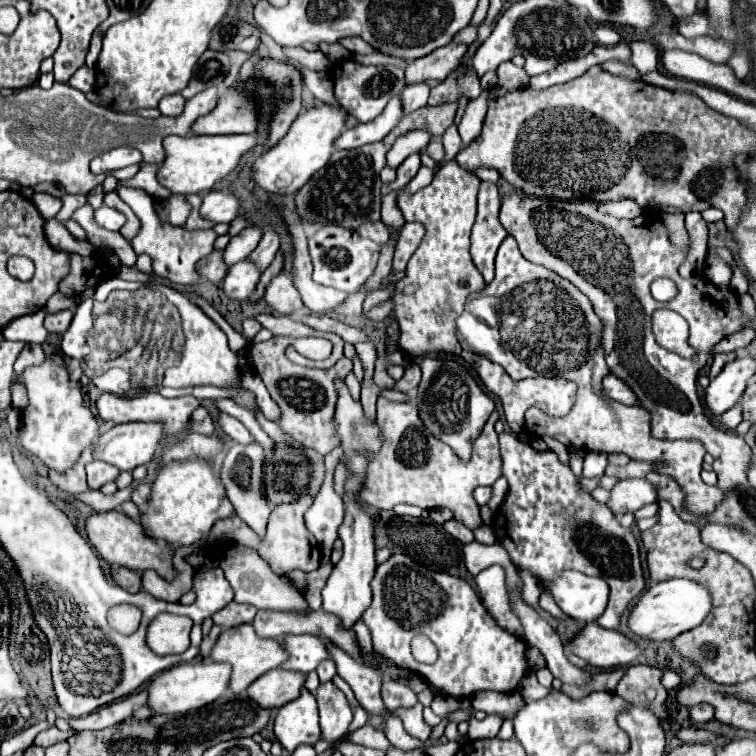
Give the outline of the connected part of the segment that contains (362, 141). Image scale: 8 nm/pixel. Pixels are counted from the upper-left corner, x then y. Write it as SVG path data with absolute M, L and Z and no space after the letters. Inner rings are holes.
M393 96L393 100L389 100L389 104L385 106L385 112L381 112L381 116L377 116L377 120L357 124L351 130L343 130L333 146L337 150L351 150L351 148L365 146L369 142L379 142L397 126L397 122L401 118L403 118L401 98Z

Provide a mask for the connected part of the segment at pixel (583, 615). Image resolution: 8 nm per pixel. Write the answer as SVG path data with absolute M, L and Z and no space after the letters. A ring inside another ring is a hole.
M577 570L559 572L543 588L551 592L557 606L579 622L595 622L607 608L609 586L601 578L585 576Z

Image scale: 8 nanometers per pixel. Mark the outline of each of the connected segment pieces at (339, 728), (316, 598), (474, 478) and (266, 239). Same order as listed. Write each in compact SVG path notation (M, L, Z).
M329 682L329 684L319 684L315 698L321 716L321 740L327 742L339 740L347 732L353 720L353 710L345 694L333 682Z
M327 562L327 564L321 564L313 572L301 572L301 570L287 572L285 578L289 578L289 582L293 582L293 586L303 594L307 604L313 610L317 610L317 608L321 608L321 590L323 590L331 570L333 570L333 564Z
M377 400L377 426L381 436L381 448L369 456L369 466L363 478L363 486L357 494L361 504L371 504L379 510L391 510L395 504L415 504L419 508L449 508L457 520L475 530L483 526L479 504L473 498L477 486L491 486L501 476L499 440L493 424L499 420L499 412L493 412L473 444L473 456L469 462L459 460L447 444L437 440L423 426L417 408L405 402Z
M265 228L263 238L261 238L259 246L255 248L255 252L249 256L249 260L253 264L257 264L261 268L261 272L263 272L273 262L277 250L279 250L279 236L277 236L277 232L273 232L273 228Z

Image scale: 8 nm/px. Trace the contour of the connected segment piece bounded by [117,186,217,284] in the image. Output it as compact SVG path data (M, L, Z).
M117 186L117 194L125 204L131 206L131 210L139 216L141 220L141 230L139 234L131 240L131 246L135 254L149 254L153 260L153 272L155 276L169 280L173 284L195 284L199 282L199 274L195 272L197 260L205 258L207 254L213 252L213 242L217 234L213 230L183 230L175 228L169 224L161 224L153 210L153 198L147 192L141 192L137 188L127 188L127 186Z

